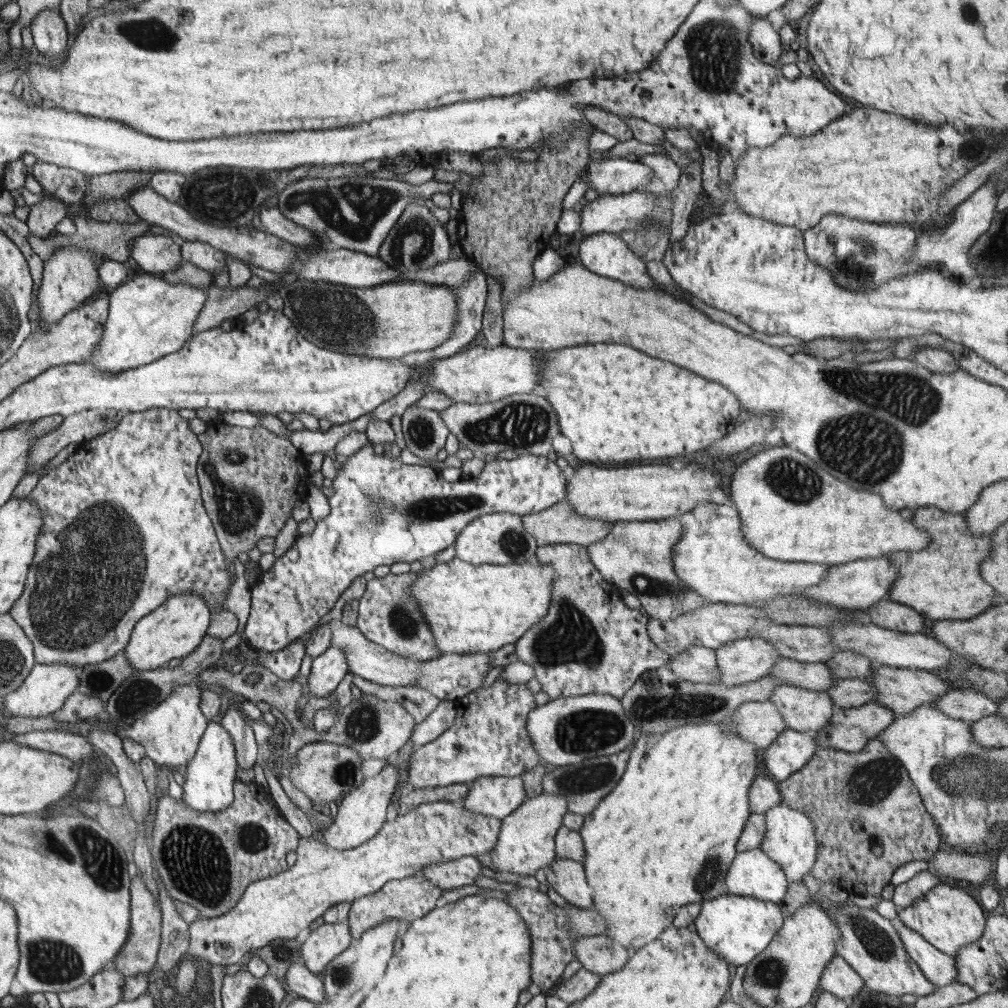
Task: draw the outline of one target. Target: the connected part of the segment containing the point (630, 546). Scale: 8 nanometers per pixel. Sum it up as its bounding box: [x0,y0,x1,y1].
[586,518,707,620]

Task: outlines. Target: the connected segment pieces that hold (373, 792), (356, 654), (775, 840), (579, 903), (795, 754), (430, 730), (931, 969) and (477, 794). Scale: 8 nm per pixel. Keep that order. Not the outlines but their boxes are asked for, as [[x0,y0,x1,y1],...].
[[324,765,402,850],[330,620,420,687],[761,804,818,882],[545,857,594,908],[760,727,819,781],[410,700,456,747],[898,924,958,988],[464,776,526,818]]

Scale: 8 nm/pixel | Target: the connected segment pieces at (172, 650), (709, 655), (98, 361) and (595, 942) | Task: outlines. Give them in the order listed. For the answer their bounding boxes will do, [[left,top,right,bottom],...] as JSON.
[[124,594,213,672],[670,646,721,683],[88,273,208,373],[574,936,635,975]]

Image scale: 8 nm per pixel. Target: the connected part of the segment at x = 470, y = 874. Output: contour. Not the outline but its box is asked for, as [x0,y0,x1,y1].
[422,856,483,890]

